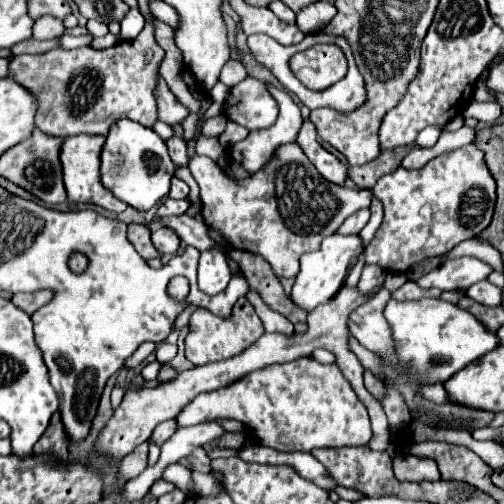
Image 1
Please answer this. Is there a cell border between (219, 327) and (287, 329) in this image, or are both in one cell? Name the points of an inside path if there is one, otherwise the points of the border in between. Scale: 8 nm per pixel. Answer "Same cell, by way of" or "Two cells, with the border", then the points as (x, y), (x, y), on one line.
Two cells, with the border (247, 297), (254, 304), (255, 310), (258, 312), (259, 318), (262, 320), (264, 326), (264, 333)

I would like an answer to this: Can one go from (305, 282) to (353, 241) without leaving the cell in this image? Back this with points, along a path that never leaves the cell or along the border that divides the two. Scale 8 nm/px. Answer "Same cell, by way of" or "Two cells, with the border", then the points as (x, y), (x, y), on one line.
Same cell, by way of (328, 261)

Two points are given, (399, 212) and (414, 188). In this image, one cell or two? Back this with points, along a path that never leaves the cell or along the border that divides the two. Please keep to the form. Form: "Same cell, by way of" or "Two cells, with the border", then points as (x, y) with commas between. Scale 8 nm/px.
Same cell, by way of (398, 197)

